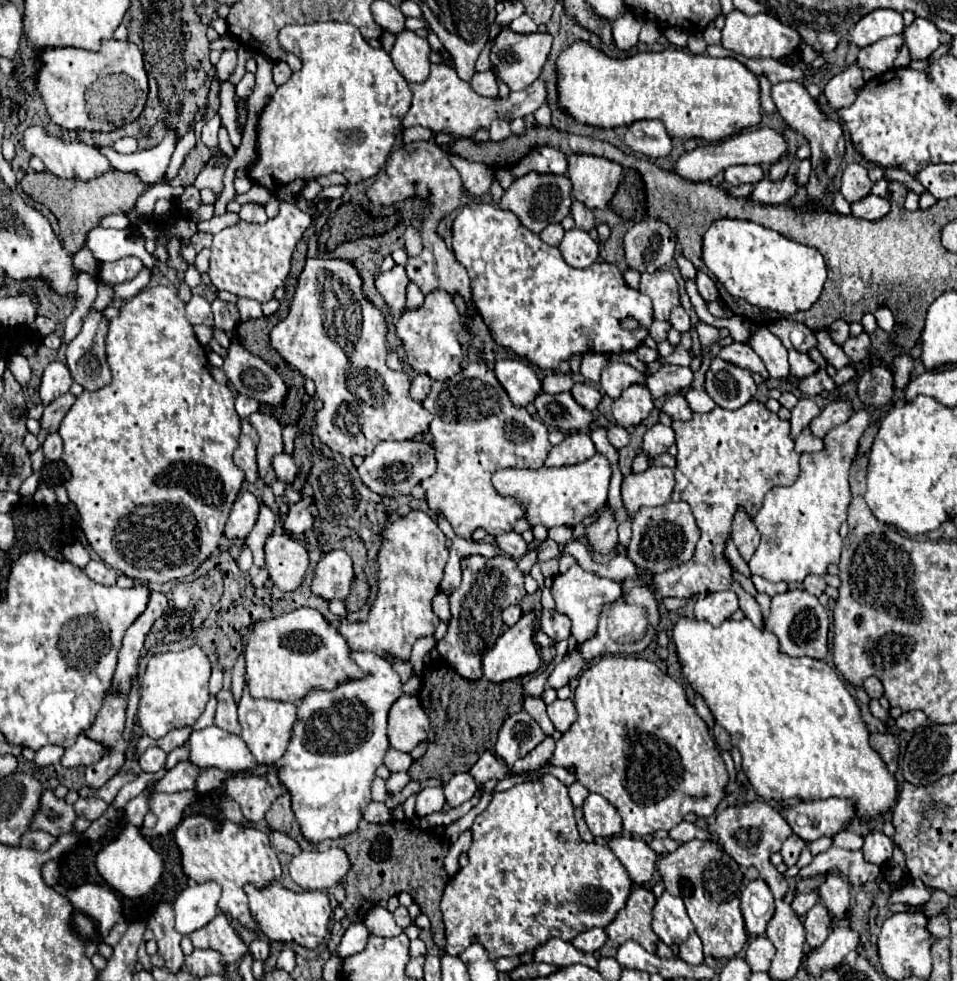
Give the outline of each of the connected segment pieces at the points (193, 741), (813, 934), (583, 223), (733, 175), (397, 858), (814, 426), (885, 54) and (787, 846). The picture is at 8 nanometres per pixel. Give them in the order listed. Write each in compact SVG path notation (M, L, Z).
M210 725L190 733L190 761L198 767L216 767L222 771L246 771L258 767L250 749L238 735Z
M816 903L808 911L804 927L806 927L806 943L810 947L822 945L826 941L826 937L830 935L830 931L832 931L832 919L828 915L828 909L822 903Z
M576 199L572 201L572 211L570 211L570 215L574 217L578 229L588 231L588 229L594 227L594 215L592 215L592 211L590 211L588 207L584 207L584 203L580 203L580 201L576 201Z
M736 165L726 169L726 183L728 185L742 185L742 183L758 183L764 179L760 165Z
M282 793L272 803L272 807L266 813L266 821L274 831L282 831L282 833L290 835L304 851L326 851L330 847L340 847L346 851L352 867L350 867L348 875L340 881L340 885L346 889L346 901L342 903L346 917L340 921L342 929L348 929L352 923L364 921L364 915L372 907L376 907L378 901L386 901L388 897L406 891L420 905L422 913L428 915L428 919L432 923L434 943L440 947L440 951L444 951L444 947L446 947L444 929L446 927L442 921L440 899L442 899L444 887L448 883L448 875L444 871L444 857L448 853L448 841L446 839L440 841L438 837L434 837L422 829L422 853L420 853L420 837L406 823L392 821L392 823L374 825L374 823L368 823L362 819L354 833L340 837L338 841L322 841L318 845L312 845L300 833L300 827L298 827L294 813L290 809L290 795L288 793Z
M842 399L832 401L832 403L828 403L826 409L810 423L810 431L812 431L812 435L824 439L824 435L826 435L830 429L838 427L840 423L846 423L850 415L852 415L852 405L850 405L848 401L842 401Z
M892 35L888 39L880 39L864 49L860 49L857 64L862 69L872 69L876 75L882 75L884 71L892 69L892 63L898 57L898 51L902 45L904 45L902 35Z
M790 835L786 841L784 841L784 845L782 845L782 857L784 857L784 863L788 865L788 867L792 867L792 865L796 865L796 861L798 861L798 857L800 857L800 853L802 853L802 849L806 847L806 841L802 841L798 835Z

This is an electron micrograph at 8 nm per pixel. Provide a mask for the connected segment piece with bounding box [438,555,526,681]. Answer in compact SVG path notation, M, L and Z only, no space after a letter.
M482 555L466 557L462 561L462 585L454 593L450 593L452 619L448 623L446 637L438 643L438 653L448 659L454 671L464 679L480 679L482 653L486 653L500 635L502 609L506 609L508 605L518 605L524 595L524 575L520 573L516 561L508 555L498 555L492 559L486 559Z

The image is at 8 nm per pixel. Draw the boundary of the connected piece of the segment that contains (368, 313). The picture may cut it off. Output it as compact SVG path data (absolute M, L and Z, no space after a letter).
M306 259L288 317L270 333L270 343L280 357L314 381L316 397L324 403L316 413L316 433L324 445L344 457L368 457L380 441L414 439L428 429L428 411L408 393L412 381L404 371L392 371L386 365L386 331L386 317L362 295L362 279L352 263Z

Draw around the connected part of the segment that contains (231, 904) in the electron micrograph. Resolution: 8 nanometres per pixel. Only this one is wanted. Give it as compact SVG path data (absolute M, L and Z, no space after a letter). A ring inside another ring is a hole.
M190 815L182 819L182 823L176 827L174 839L182 853L182 871L198 883L204 883L208 879L216 881L222 887L222 899L218 907L224 913L238 919L246 929L258 931L258 925L254 923L248 909L248 897L244 893L244 885L254 883L256 887L264 887L270 885L274 879L280 879L282 875L280 861L276 857L276 851L270 847L268 835L254 827L236 825L228 819Z

